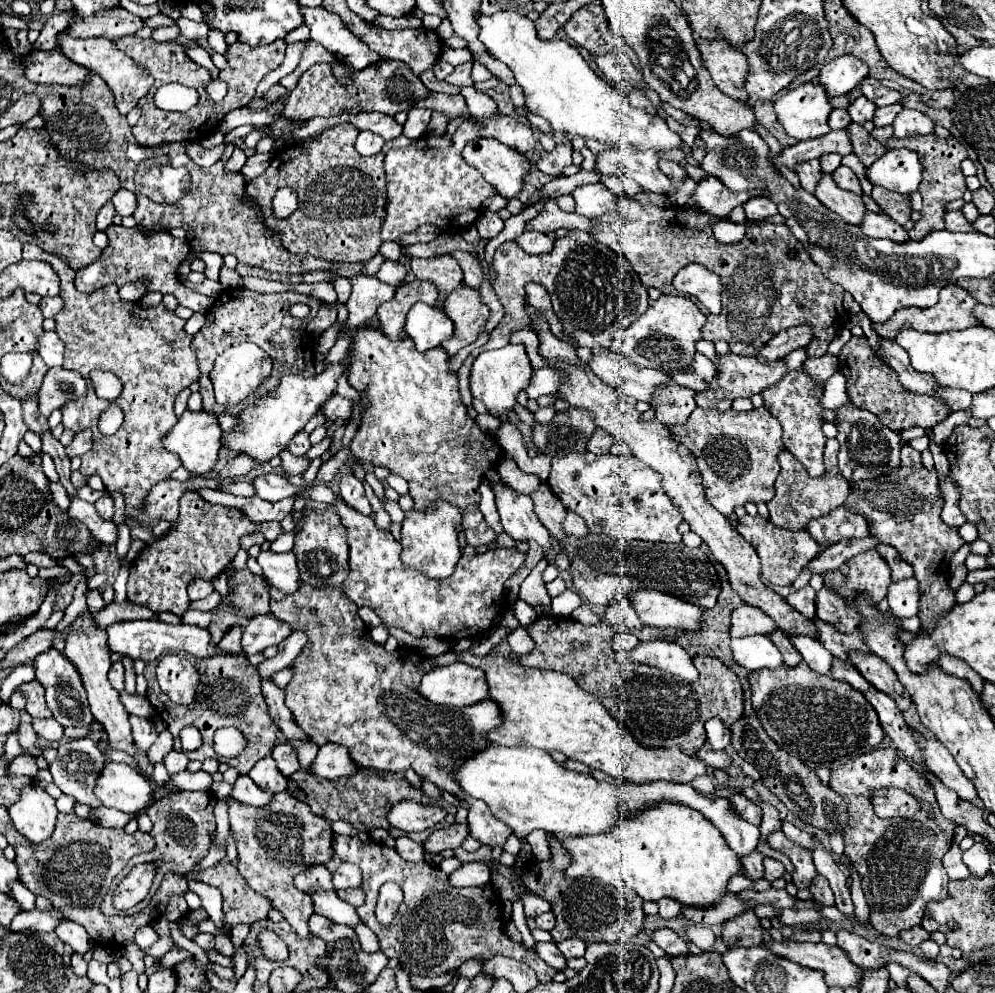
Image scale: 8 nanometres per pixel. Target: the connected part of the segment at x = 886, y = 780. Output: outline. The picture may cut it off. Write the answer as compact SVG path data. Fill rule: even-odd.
M893 748L865 752L865 754L859 754L857 758L849 760L847 764L833 768L829 786L833 786L833 790L839 792L841 798L849 806L851 828L845 828L845 832L843 832L845 854L851 858L855 870L861 876L861 886L863 886L867 904L871 908L871 926L883 936L899 936L903 930L919 926L921 916L925 912L925 904L929 904L933 900L943 900L947 896L949 878L947 878L947 872L945 872L941 860L943 860L943 854L951 848L955 828L957 828L957 824L953 820L947 820L941 814L939 804L935 800L933 786L909 762L899 758ZM885 786L905 788L907 792L917 796L925 804L925 808L921 812L917 812L917 816L911 820L897 820L897 818L895 820L881 820L881 818L877 818L871 808L869 796L871 796L873 788L885 788Z

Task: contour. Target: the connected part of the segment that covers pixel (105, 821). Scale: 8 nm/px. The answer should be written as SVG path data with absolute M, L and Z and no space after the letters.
M105 806L93 810L89 814L89 820L103 826L103 828L123 828L133 816L125 816L123 812L117 812L117 810L109 810Z

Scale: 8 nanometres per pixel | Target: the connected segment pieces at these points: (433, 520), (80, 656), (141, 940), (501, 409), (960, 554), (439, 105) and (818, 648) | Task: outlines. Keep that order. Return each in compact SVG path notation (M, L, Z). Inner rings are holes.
M441 500L441 502L433 502L431 506L427 506L421 512L407 510L401 526L403 526L401 528L403 564L413 566L415 570L419 570L435 580L441 580L455 570L455 566L461 558L461 550L459 550L459 542L457 542L457 536L461 532L461 512L453 504Z
M81 612L69 626L69 636L65 638L65 648L61 652L73 666L75 670L81 674L81 682L83 688L87 692L87 700L91 706L91 712L95 716L97 722L103 724L107 736L109 736L109 746L115 750L123 750L129 756L133 756L137 760L137 766L141 770L147 770L147 776L153 776L153 764L147 758L147 752L141 752L135 744L133 744L133 736L131 736L131 728L129 728L129 714L123 708L123 704L119 702L119 694L111 688L109 680L107 680L107 672L111 668L111 658L109 652L105 652L105 632L93 622L93 618L89 616L89 612Z
M147 924L147 926L143 926L143 928L139 928L137 932L135 932L135 944L141 948L141 950L147 950L151 944L155 944L159 940L159 936L157 936L157 932L155 932L155 928L151 926L151 924Z
M509 344L499 350L481 352L475 358L475 362L471 366L471 374L469 374L469 386L471 386L473 396L479 398L491 414L507 416L507 412L513 412L513 404L517 404L517 394L527 388L531 374L533 374L533 368L527 358L525 346Z
M963 544L963 546L953 554L953 560L951 560L951 564L949 564L949 572L951 572L949 584L951 584L953 590L957 590L957 588L961 586L961 582L965 580L965 576L967 576L965 558L967 558L969 552L971 552L971 544Z
M429 92L429 96L417 100L413 108L429 108L435 112L441 112L447 116L447 120L455 120L455 116L461 116L463 120L473 120L473 116L467 110L465 98L461 94L457 96L447 96L447 94L435 94Z
M789 634L789 640L793 640L793 646L797 646L797 652L801 652L801 658L809 664L811 670L829 674L829 664L833 660L833 656L829 656L829 652L825 652L823 644L819 644L815 638L803 636L803 634Z

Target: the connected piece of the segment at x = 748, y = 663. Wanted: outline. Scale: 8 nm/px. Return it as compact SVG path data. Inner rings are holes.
M763 634L733 638L729 646L735 664L747 668L749 672L759 668L779 668L783 664L781 654L777 652L777 648L773 648L771 640L767 640L767 636Z

